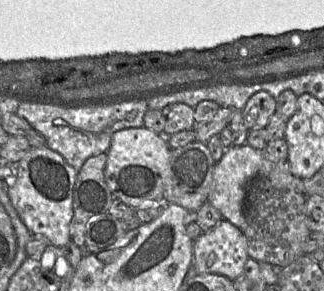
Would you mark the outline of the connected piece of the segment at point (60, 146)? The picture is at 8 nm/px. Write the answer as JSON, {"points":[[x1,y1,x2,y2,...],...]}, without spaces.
{"points":[[146,101,79,109,20,103,16,115,25,119,32,129,45,138,46,147,60,154,78,172,88,158,108,151,115,132,127,128,144,127,144,115,147,110]]}

